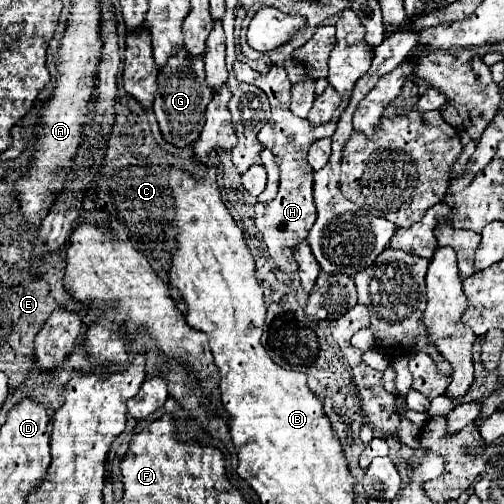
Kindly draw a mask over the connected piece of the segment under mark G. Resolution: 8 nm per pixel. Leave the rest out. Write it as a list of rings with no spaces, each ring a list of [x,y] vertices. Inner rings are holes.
[[[179,51],[169,63],[159,71],[159,95],[153,101],[153,111],[161,129],[161,135],[167,143],[175,147],[189,147],[197,141],[205,121],[205,109],[211,101],[211,91],[205,83],[203,59],[187,57],[187,51]]]

